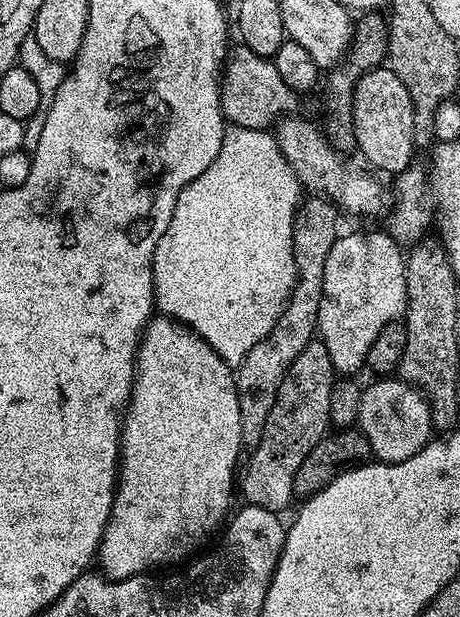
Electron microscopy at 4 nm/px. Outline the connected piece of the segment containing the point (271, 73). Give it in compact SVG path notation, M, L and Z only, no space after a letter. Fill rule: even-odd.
M241 46L229 49L222 73L222 112L235 128L270 130L283 118L295 111L299 93L294 92L284 82L273 59L252 54L252 50Z

